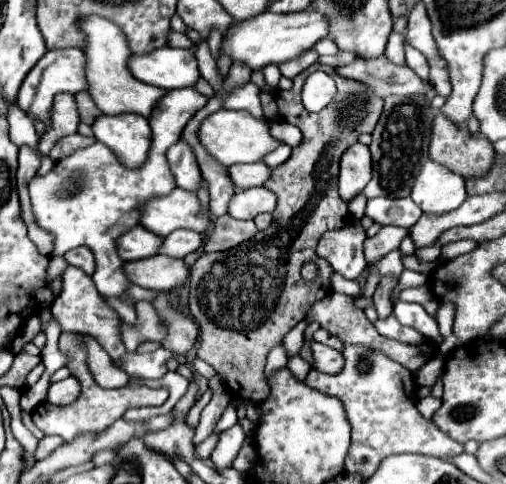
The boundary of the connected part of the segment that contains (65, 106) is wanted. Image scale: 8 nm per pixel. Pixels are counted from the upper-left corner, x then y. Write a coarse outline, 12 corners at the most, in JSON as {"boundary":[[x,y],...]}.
{"boundary":[[58,93],[50,127],[38,141],[48,155],[58,139],[76,133],[80,117],[72,93]]}

